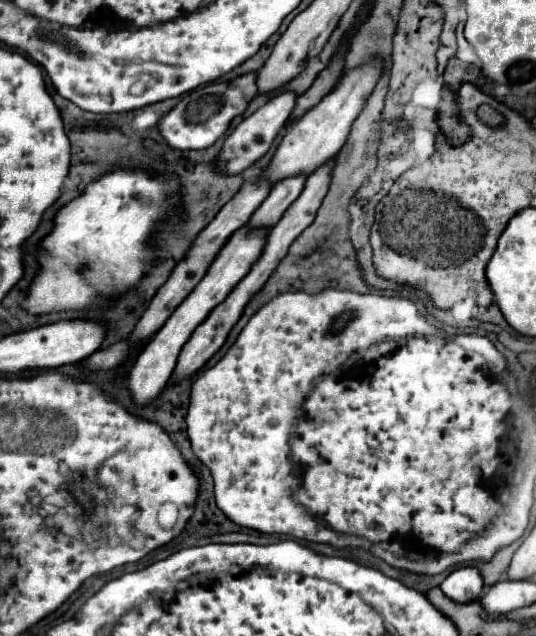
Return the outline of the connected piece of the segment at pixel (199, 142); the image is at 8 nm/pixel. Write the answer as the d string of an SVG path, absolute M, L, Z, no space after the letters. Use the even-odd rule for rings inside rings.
M255 73L237 77L229 83L213 83L203 89L195 89L187 93L165 117L159 119L157 129L163 137L163 141L171 149L179 151L189 151L189 149L207 149L211 147L229 127L233 117L241 115L249 101L255 97Z

